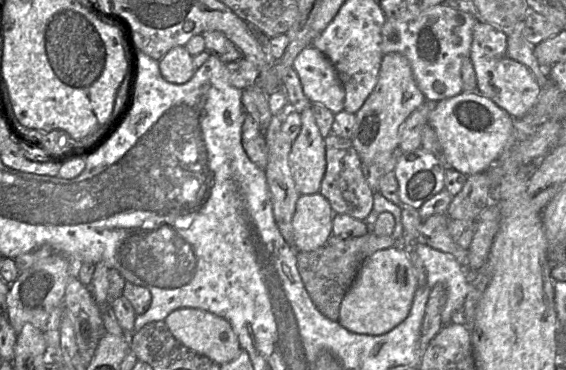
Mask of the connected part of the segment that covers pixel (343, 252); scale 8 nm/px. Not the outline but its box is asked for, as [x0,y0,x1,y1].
[296,230,396,321]

